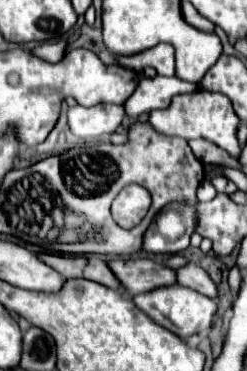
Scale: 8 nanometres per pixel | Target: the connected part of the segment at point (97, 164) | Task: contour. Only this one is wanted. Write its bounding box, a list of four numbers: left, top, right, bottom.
[29,123,203,255]

